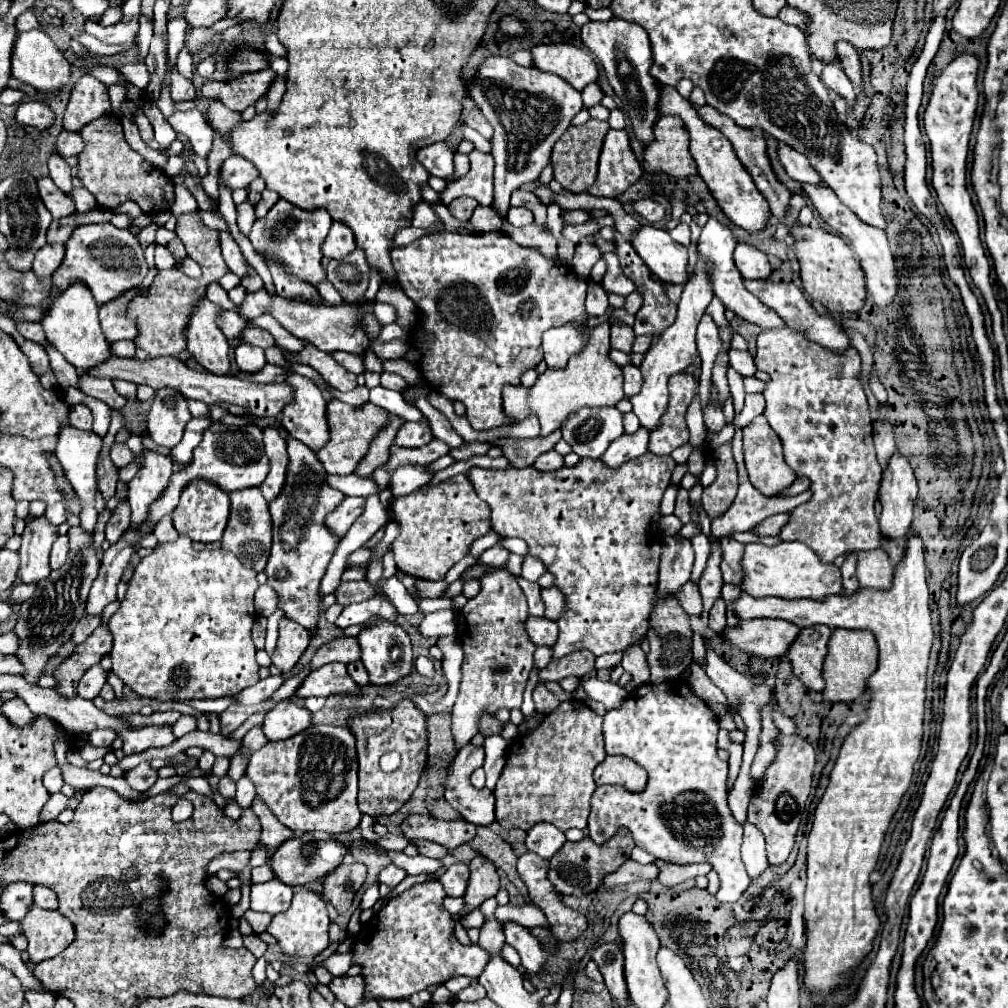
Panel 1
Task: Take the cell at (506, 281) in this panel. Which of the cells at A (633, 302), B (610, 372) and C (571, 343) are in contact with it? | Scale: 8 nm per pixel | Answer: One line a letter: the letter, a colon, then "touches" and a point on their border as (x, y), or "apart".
A: apart
B: touches (501, 400)
C: touches (557, 326)

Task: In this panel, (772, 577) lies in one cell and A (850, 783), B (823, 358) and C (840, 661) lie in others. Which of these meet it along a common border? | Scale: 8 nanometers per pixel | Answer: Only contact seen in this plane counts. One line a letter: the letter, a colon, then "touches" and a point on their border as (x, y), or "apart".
A: touches (787, 598)
B: touches (811, 549)
C: apart

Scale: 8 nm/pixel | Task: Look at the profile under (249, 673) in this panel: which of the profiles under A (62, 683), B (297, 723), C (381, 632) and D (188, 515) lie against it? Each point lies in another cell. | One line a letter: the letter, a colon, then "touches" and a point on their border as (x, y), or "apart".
A: touches (112, 638)
B: apart
C: apart
D: touches (187, 537)

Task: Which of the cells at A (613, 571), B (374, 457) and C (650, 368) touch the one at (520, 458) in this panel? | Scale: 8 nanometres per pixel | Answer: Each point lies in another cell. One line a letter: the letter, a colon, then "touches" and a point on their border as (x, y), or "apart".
A: touches (521, 466)
B: apart
C: apart

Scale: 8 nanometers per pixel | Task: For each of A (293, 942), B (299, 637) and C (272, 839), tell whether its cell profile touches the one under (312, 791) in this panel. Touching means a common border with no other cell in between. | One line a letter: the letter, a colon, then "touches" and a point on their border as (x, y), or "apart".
A: apart
B: apart
C: touches (275, 815)

